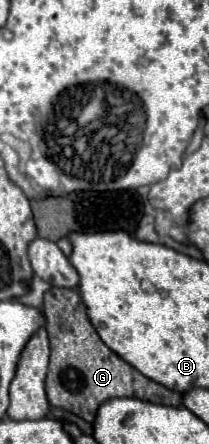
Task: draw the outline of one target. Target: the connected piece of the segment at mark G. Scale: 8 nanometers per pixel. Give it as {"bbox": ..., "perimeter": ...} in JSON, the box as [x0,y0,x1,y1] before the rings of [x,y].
{"bbox":[43,287,181,423],"perimeter":[[[53,287],[45,293],[43,313],[47,317],[45,329],[51,341],[51,361],[49,373],[45,381],[47,399],[53,407],[67,409],[81,419],[93,423],[97,417],[97,409],[101,403],[115,399],[115,397],[137,397],[143,401],[159,403],[159,405],[181,405],[181,395],[171,391],[145,375],[141,375],[133,365],[123,361],[99,339],[95,327],[87,317],[87,307],[81,301],[77,289],[61,289]]]}

